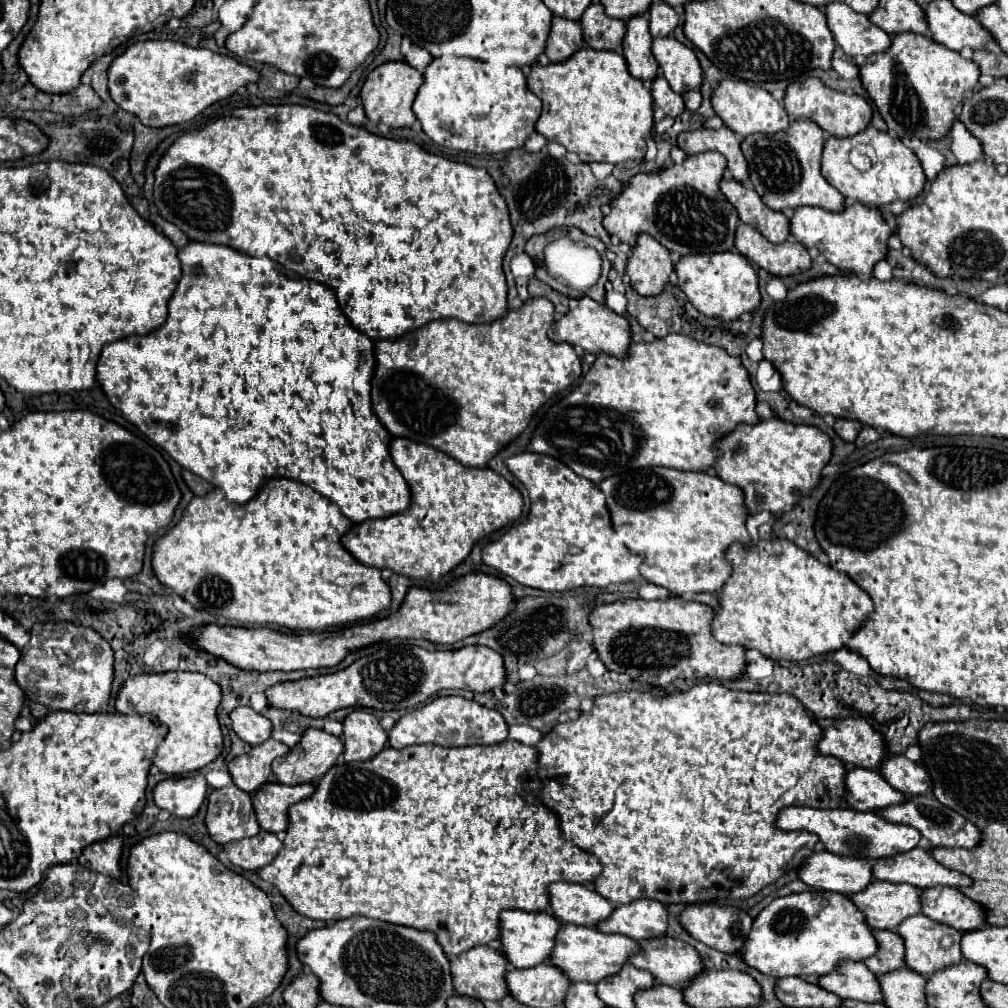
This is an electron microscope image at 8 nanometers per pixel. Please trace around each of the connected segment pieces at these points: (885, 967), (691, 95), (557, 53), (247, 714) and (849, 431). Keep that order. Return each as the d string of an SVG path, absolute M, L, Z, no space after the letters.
M873 930L877 940L877 952L865 960L865 966L873 974L887 974L903 966L903 940L891 930Z
M687 90L687 92L683 92L683 100L685 100L687 110L697 110L701 104L701 92L699 90Z
M553 16L551 34L545 44L545 54L551 62L563 62L583 46L583 32L579 22Z
M239 706L231 712L231 728L243 742L251 746L263 744L267 738L271 738L271 722L249 706Z
M835 420L833 430L847 442L853 442L857 438L857 432L861 430L861 422L855 420Z

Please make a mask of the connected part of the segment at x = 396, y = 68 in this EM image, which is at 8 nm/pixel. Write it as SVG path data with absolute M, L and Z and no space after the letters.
M385 62L381 66L377 66L365 80L363 88L361 88L361 104L365 108L365 114L371 122L383 122L389 128L403 128L403 126L411 126L415 122L415 114L411 110L415 94L421 86L423 74L417 72L415 68L411 68L405 62Z

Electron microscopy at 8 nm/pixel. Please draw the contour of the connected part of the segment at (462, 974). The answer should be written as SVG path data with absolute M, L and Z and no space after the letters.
M475 946L449 962L455 994L477 1000L501 1000L507 996L507 984L503 982L507 960L499 950Z

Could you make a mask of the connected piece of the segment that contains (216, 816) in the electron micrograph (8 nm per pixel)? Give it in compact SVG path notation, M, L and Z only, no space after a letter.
M229 784L209 794L205 826L217 844L251 838L259 832L259 824L251 806L251 796Z

